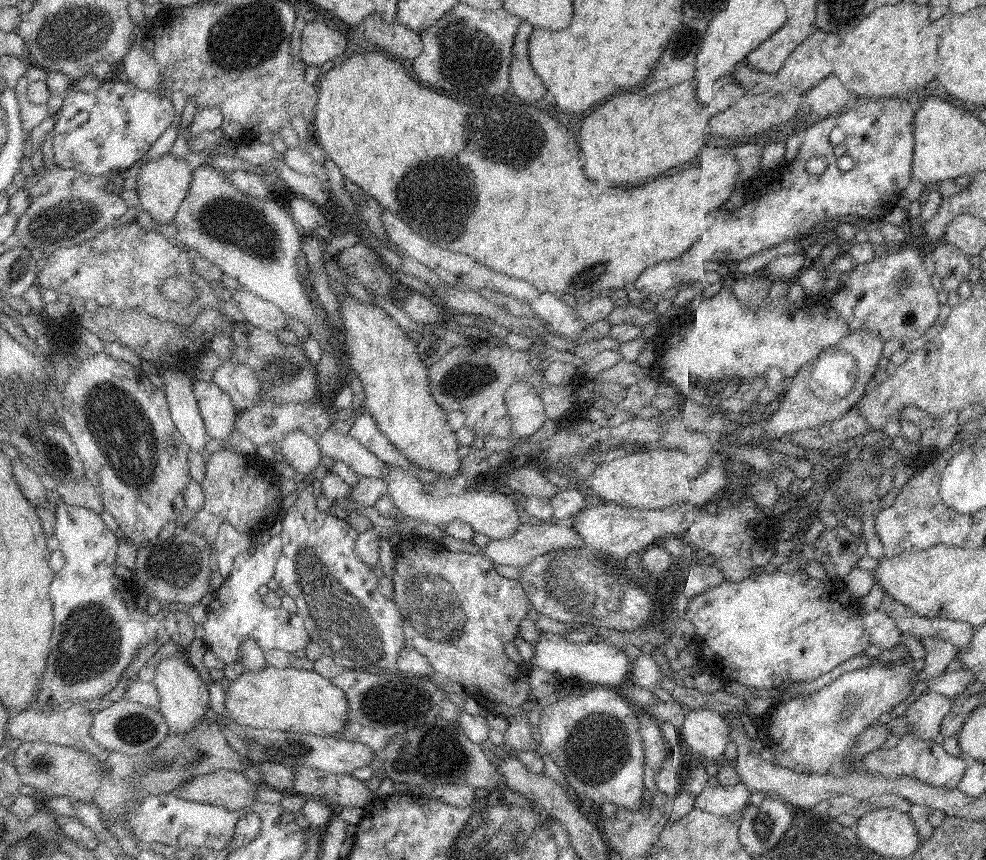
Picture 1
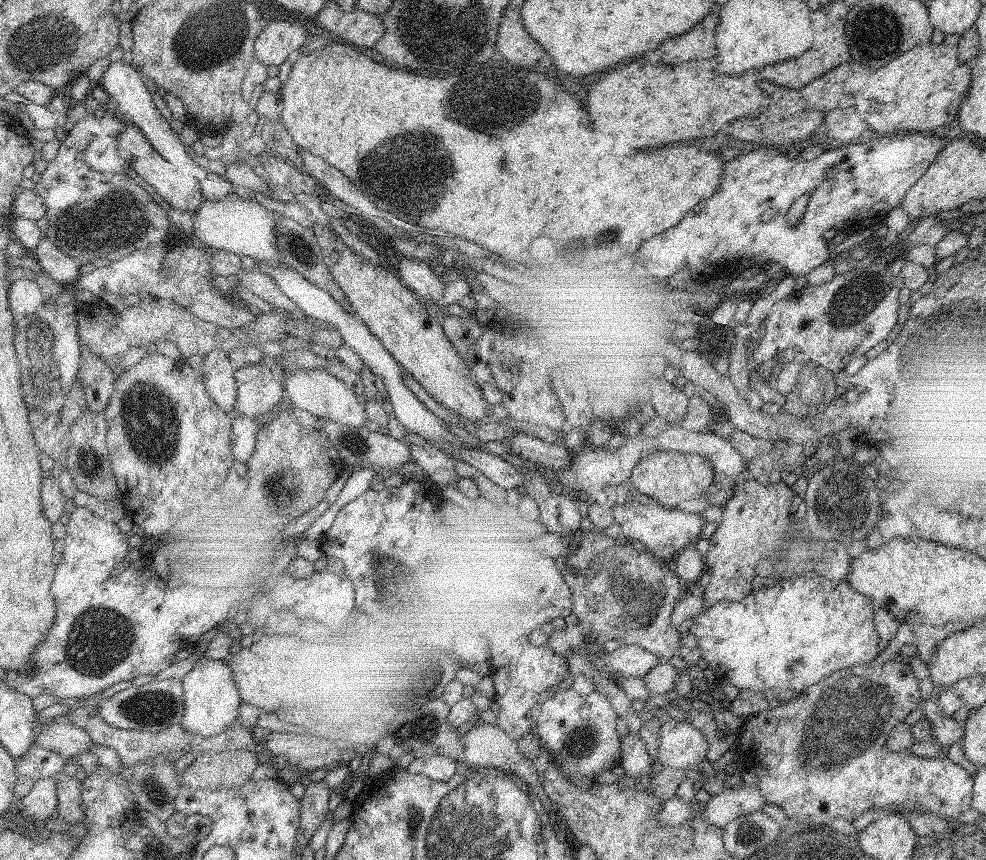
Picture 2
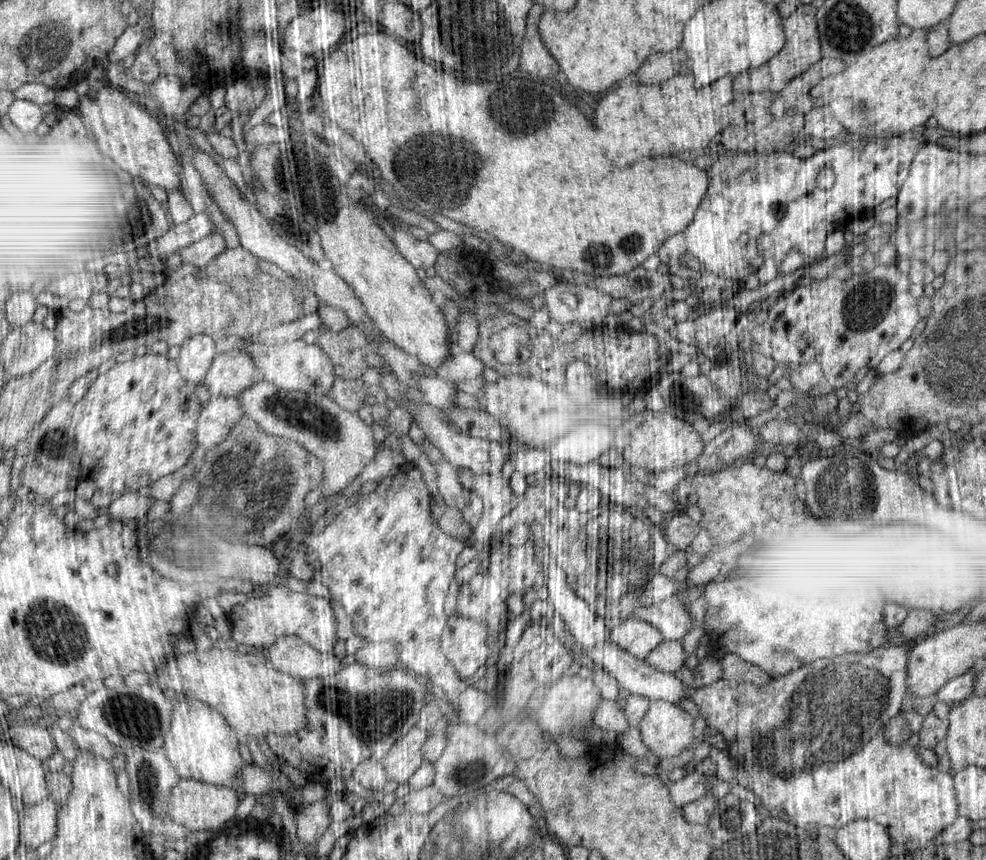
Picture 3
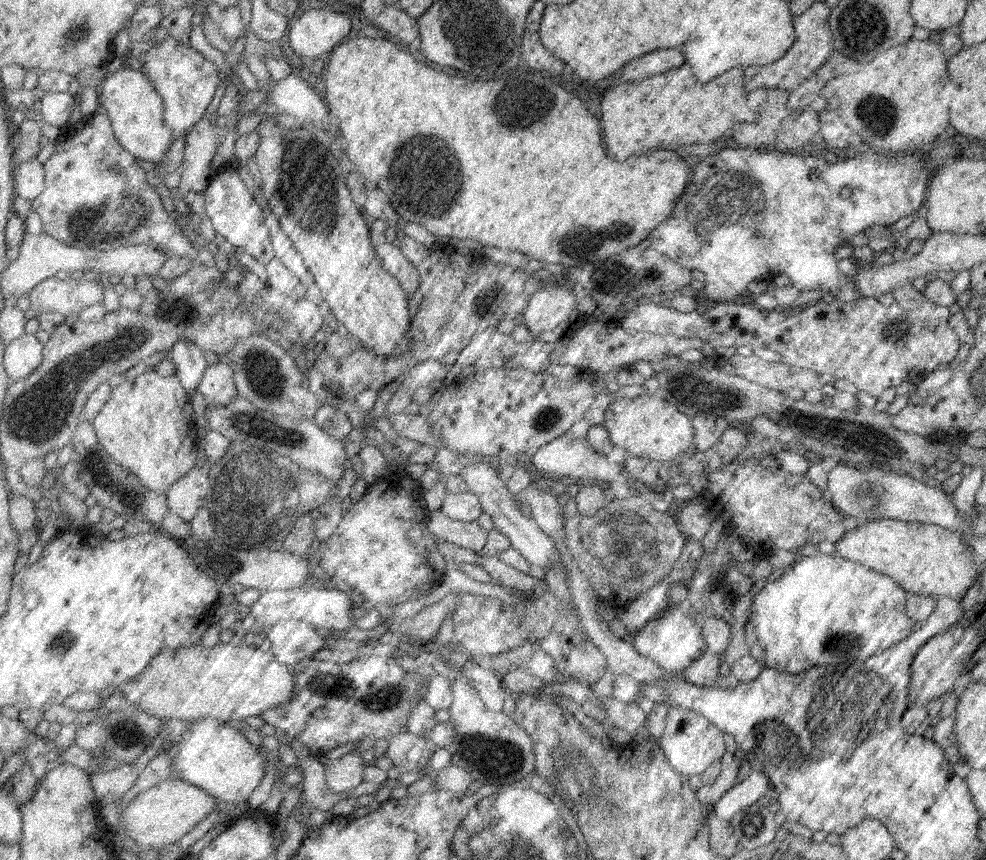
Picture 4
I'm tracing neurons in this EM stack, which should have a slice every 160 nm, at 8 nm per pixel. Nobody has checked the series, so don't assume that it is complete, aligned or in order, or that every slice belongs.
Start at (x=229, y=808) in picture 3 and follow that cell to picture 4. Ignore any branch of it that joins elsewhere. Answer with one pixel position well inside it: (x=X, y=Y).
(x=160, y=816)

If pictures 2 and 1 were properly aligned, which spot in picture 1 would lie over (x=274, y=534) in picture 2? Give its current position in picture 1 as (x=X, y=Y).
(x=238, y=559)

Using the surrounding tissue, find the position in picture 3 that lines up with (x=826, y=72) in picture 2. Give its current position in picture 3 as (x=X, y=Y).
(x=801, y=73)

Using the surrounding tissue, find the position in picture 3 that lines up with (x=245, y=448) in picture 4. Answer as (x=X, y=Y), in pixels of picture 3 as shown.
(x=250, y=430)

